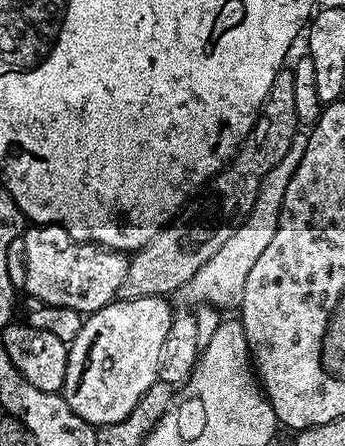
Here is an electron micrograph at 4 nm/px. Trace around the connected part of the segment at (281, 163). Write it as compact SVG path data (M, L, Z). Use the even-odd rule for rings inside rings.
M296 133L294 144L290 144L286 156L282 156L282 160L278 160L278 164L274 164L274 168L266 172L266 180L262 180L262 188L258 192L258 200L254 200L254 208L246 216L244 223L234 232L234 236L230 236L230 240L226 240L226 244L222 244L222 248L218 248L218 252L214 252L214 256L210 256L210 260L206 260L206 264L202 264L202 268L198 268L198 272L194 272L194 276L190 276L188 283L178 291L178 298L189 302L189 307L195 308L203 304L214 306L221 312L235 311L239 307L242 291L246 288L246 279L254 269L258 256L262 256L264 249L270 245L270 240L274 240L274 232L278 232L278 216L282 212L286 184L290 184L290 176L294 176L294 168L298 168L302 160L302 152L306 152L307 143L307 133Z

